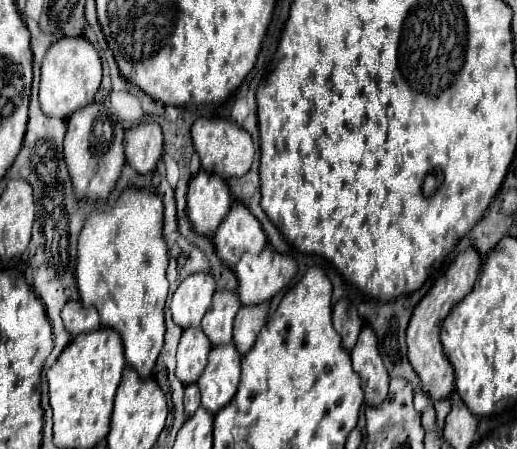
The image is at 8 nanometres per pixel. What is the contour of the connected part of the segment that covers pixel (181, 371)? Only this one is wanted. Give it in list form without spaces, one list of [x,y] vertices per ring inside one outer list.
[[[200,328],[184,330],[178,344],[178,354],[176,354],[176,376],[184,386],[198,382],[206,366],[210,348],[212,348],[210,340]]]

